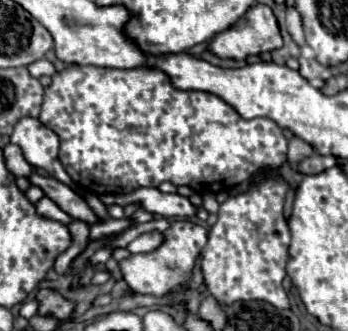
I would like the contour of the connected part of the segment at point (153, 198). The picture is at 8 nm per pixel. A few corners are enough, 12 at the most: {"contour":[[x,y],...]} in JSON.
{"contour":[[137,189],[103,195],[105,205],[139,203],[161,217],[193,217],[197,207],[177,193]]}

